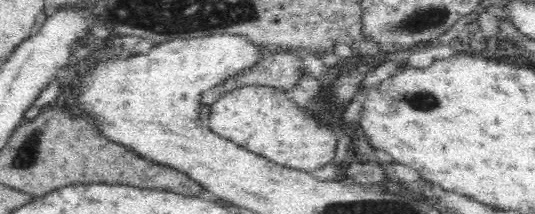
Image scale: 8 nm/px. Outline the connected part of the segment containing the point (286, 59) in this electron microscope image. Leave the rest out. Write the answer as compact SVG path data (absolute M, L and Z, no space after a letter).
M269 48L263 54L262 60L252 68L246 68L222 84L202 94L202 105L215 104L221 97L236 88L248 86L270 86L280 90L289 90L296 87L302 76L308 76L306 66L294 52L283 49Z

